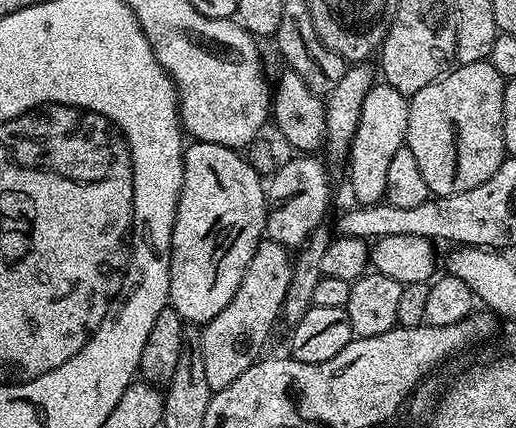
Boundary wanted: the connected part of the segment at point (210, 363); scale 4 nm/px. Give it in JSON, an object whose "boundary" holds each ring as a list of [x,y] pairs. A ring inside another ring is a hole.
{"boundary":[[[262,239],[255,247],[255,255],[251,255],[251,263],[247,263],[247,271],[243,275],[243,283],[239,283],[239,291],[235,291],[235,299],[215,315],[200,330],[199,340],[203,353],[204,370],[207,373],[207,383],[213,391],[223,387],[231,387],[247,367],[251,367],[262,356],[261,348],[269,341],[273,333],[273,324],[278,324],[283,307],[283,299],[287,295],[287,287],[293,281],[293,261],[290,250],[284,245],[268,239]]]}

